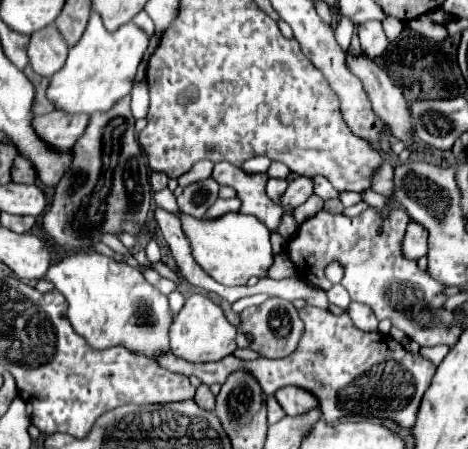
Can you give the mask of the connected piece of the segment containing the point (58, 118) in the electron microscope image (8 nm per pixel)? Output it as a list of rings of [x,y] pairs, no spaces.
[[[59,109],[39,115],[33,119],[33,127],[43,141],[57,149],[71,149],[75,141],[83,135],[83,129],[87,127],[89,115],[85,113],[63,113]]]

